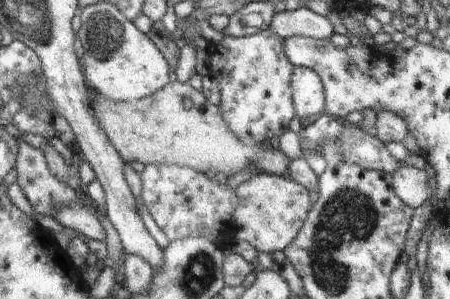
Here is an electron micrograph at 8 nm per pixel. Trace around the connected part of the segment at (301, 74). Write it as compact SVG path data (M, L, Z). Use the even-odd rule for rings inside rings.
M294 66L291 89L295 115L300 119L326 112L324 85L314 69Z

